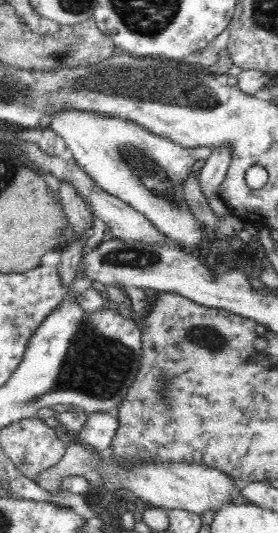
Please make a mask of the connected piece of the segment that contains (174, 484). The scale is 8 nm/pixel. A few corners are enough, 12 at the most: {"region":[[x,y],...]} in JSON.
{"region":[[81,439],[37,479],[60,491],[67,475],[131,492],[157,508],[217,512],[240,487],[186,462],[107,461]]}

